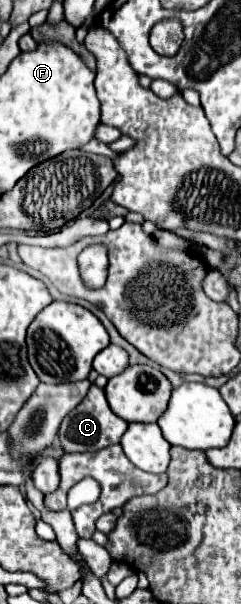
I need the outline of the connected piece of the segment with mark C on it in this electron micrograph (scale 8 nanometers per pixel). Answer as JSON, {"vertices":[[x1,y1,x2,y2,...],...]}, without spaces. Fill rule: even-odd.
{"vertices":[[92,384,86,398,64,418,58,438,60,438,60,444,66,452,96,452,96,450,102,450,106,446,118,444,122,434,126,432,126,428,128,428,128,422,118,418,110,410,106,396,104,396,104,390]]}

